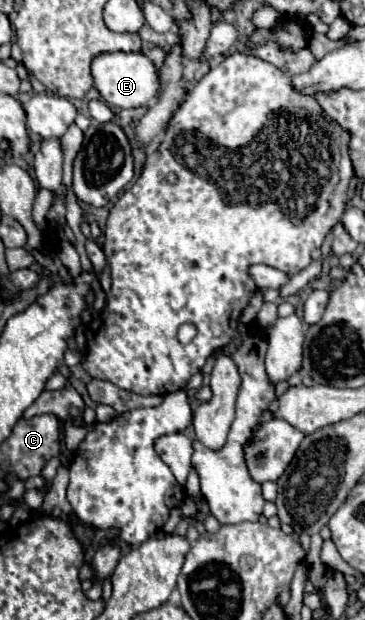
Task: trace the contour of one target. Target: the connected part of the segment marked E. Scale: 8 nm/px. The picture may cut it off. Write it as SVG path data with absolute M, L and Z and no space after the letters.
M142 52L100 54L92 62L92 76L94 76L96 88L102 94L102 98L110 106L116 106L116 108L140 108L140 106L146 106L160 92L160 80L158 80L158 74L156 74L156 66Z

